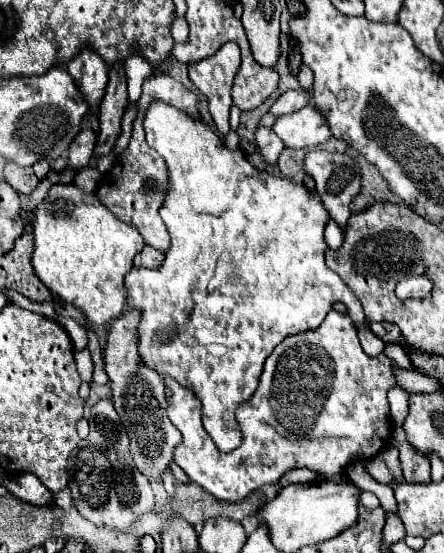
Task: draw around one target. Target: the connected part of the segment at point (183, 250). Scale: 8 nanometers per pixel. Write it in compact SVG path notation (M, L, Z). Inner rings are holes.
M152 100L150 102L150 106L146 110L146 116L144 116L144 132L146 132L148 144L164 158L164 162L168 166L168 192L166 192L166 198L164 198L164 206L160 208L160 216L162 216L166 228L170 232L172 244L170 244L170 248L166 252L166 258L160 264L160 268L156 268L156 270L132 268L128 272L128 276L126 276L128 306L142 310L142 320L140 320L140 326L138 326L140 356L142 356L142 360L148 366L156 368L160 372L160 376L172 376L182 386L194 388L196 396L202 400L202 422L204 422L206 432L212 436L212 440L218 446L218 450L232 452L234 448L240 446L240 440L242 440L238 424L236 424L236 418L234 418L234 410L236 410L236 406L240 402L246 402L254 394L254 390L258 386L260 372L262 372L262 364L270 356L274 346L280 344L290 334L298 334L298 332L304 332L304 330L316 330L322 324L322 320L326 318L326 314L332 310L334 302L346 304L346 308L350 310L350 316L352 316L352 320L354 320L354 324L358 328L366 320L364 318L364 310L362 310L360 302L356 300L356 296L344 286L342 278L334 270L330 270L326 266L326 262L324 262L324 252L328 248L324 244L324 228L326 228L326 224L330 220L330 212L322 204L320 196L310 192L304 186L304 182L292 182L286 176L276 176L272 172L254 168L248 162L248 158L246 158L246 154L242 150L228 150L222 144L222 140L214 134L214 130L204 120L196 120L194 116L186 114L184 110L180 110L180 108L172 106L172 104L166 104L162 100ZM220 252L226 252L226 268L228 270L224 270L224 272L220 272L220 268L218 268ZM164 330L168 332L168 336L166 336L166 340L160 340L160 334Z

